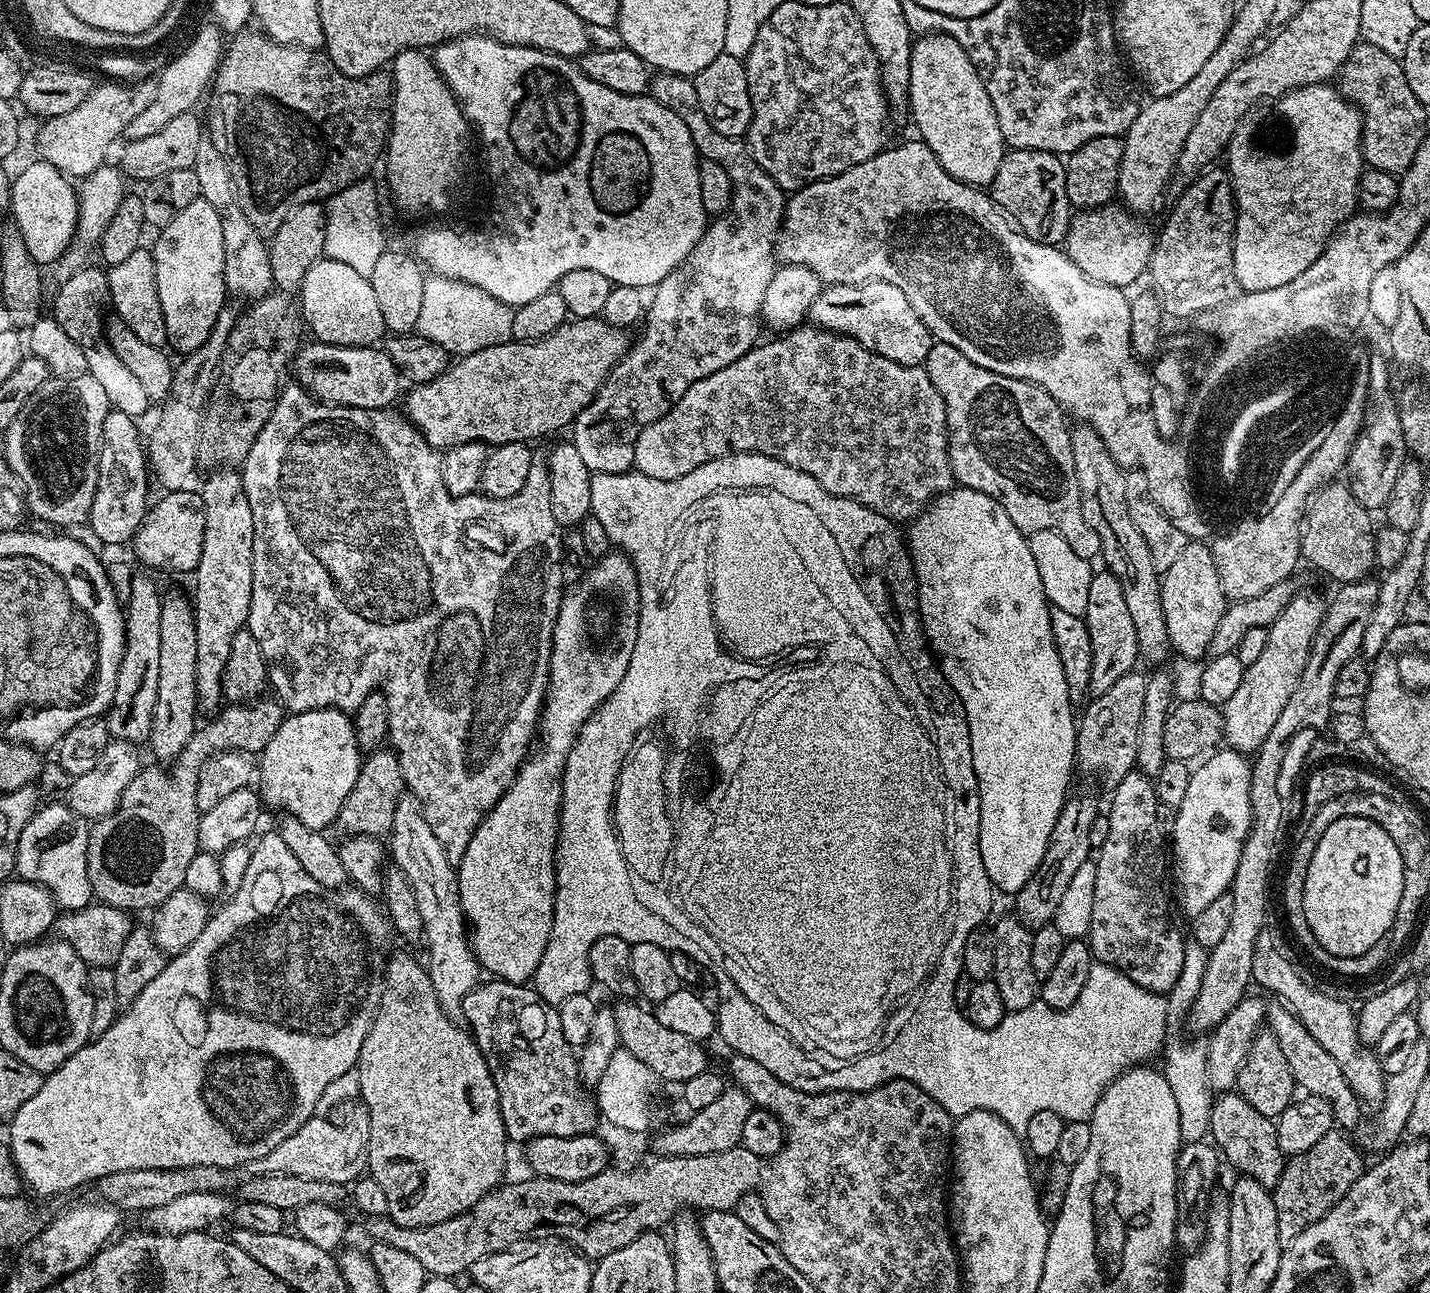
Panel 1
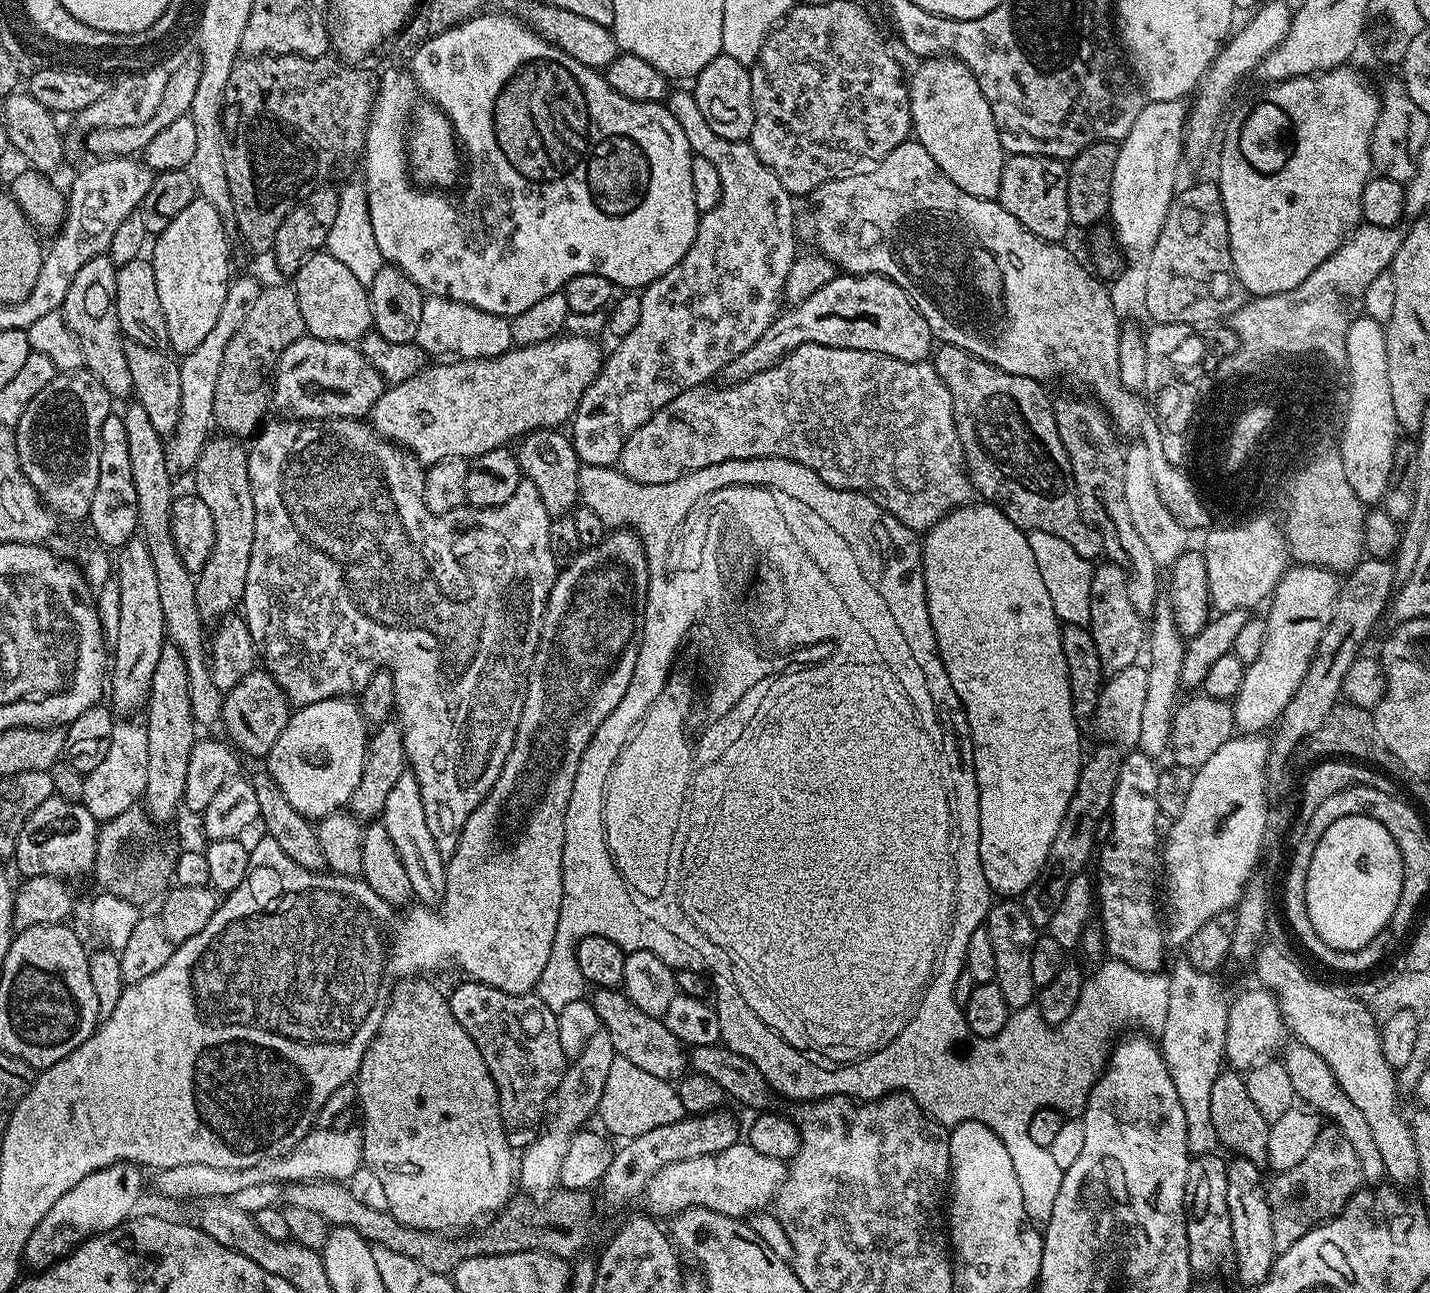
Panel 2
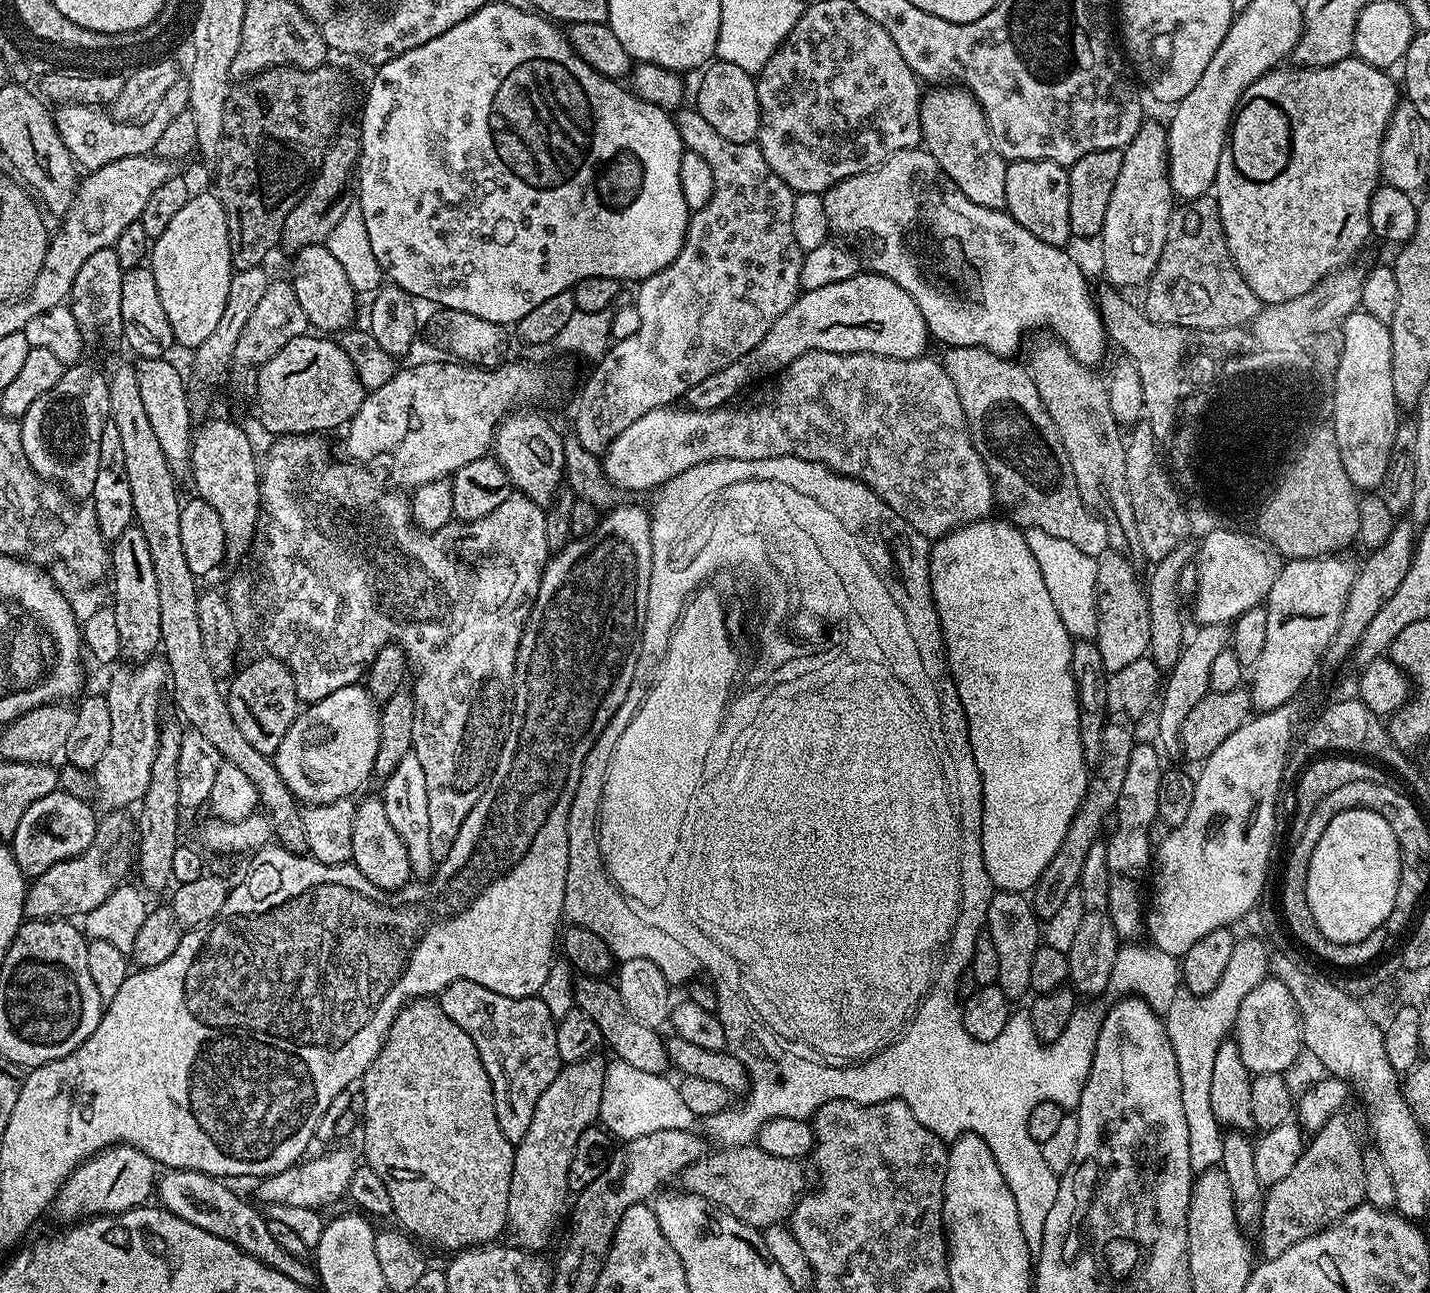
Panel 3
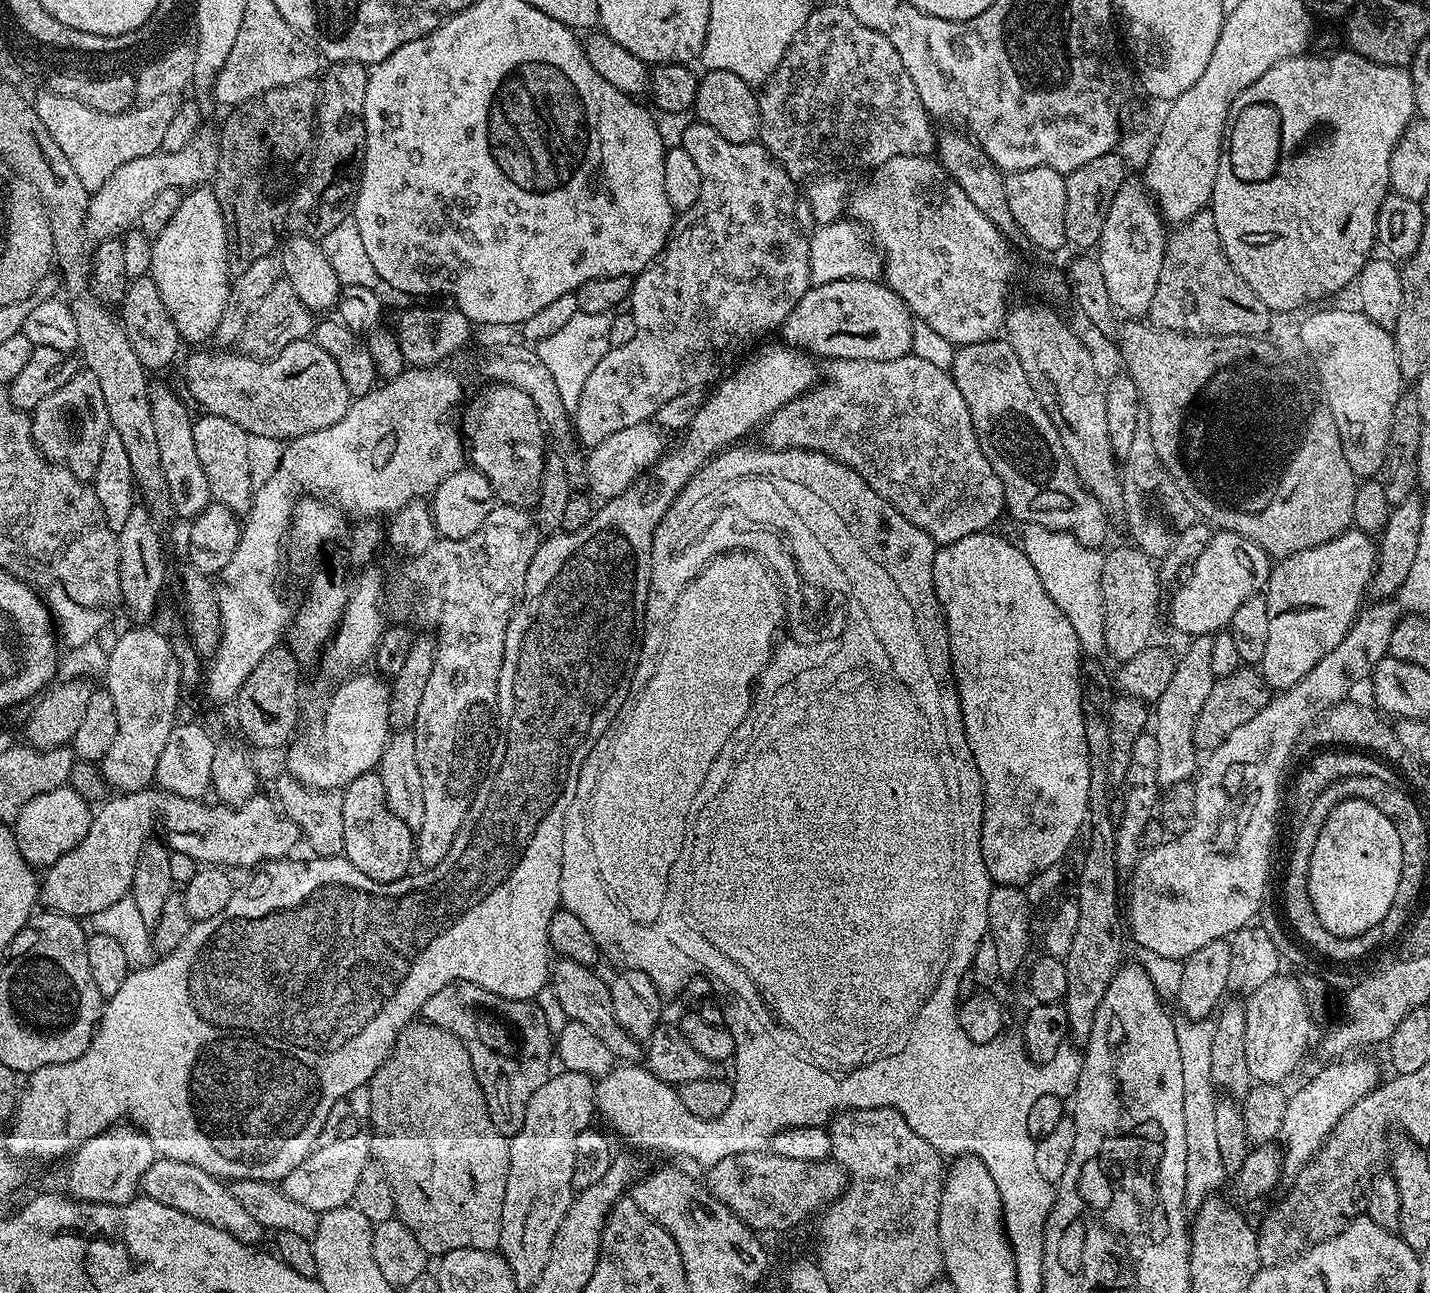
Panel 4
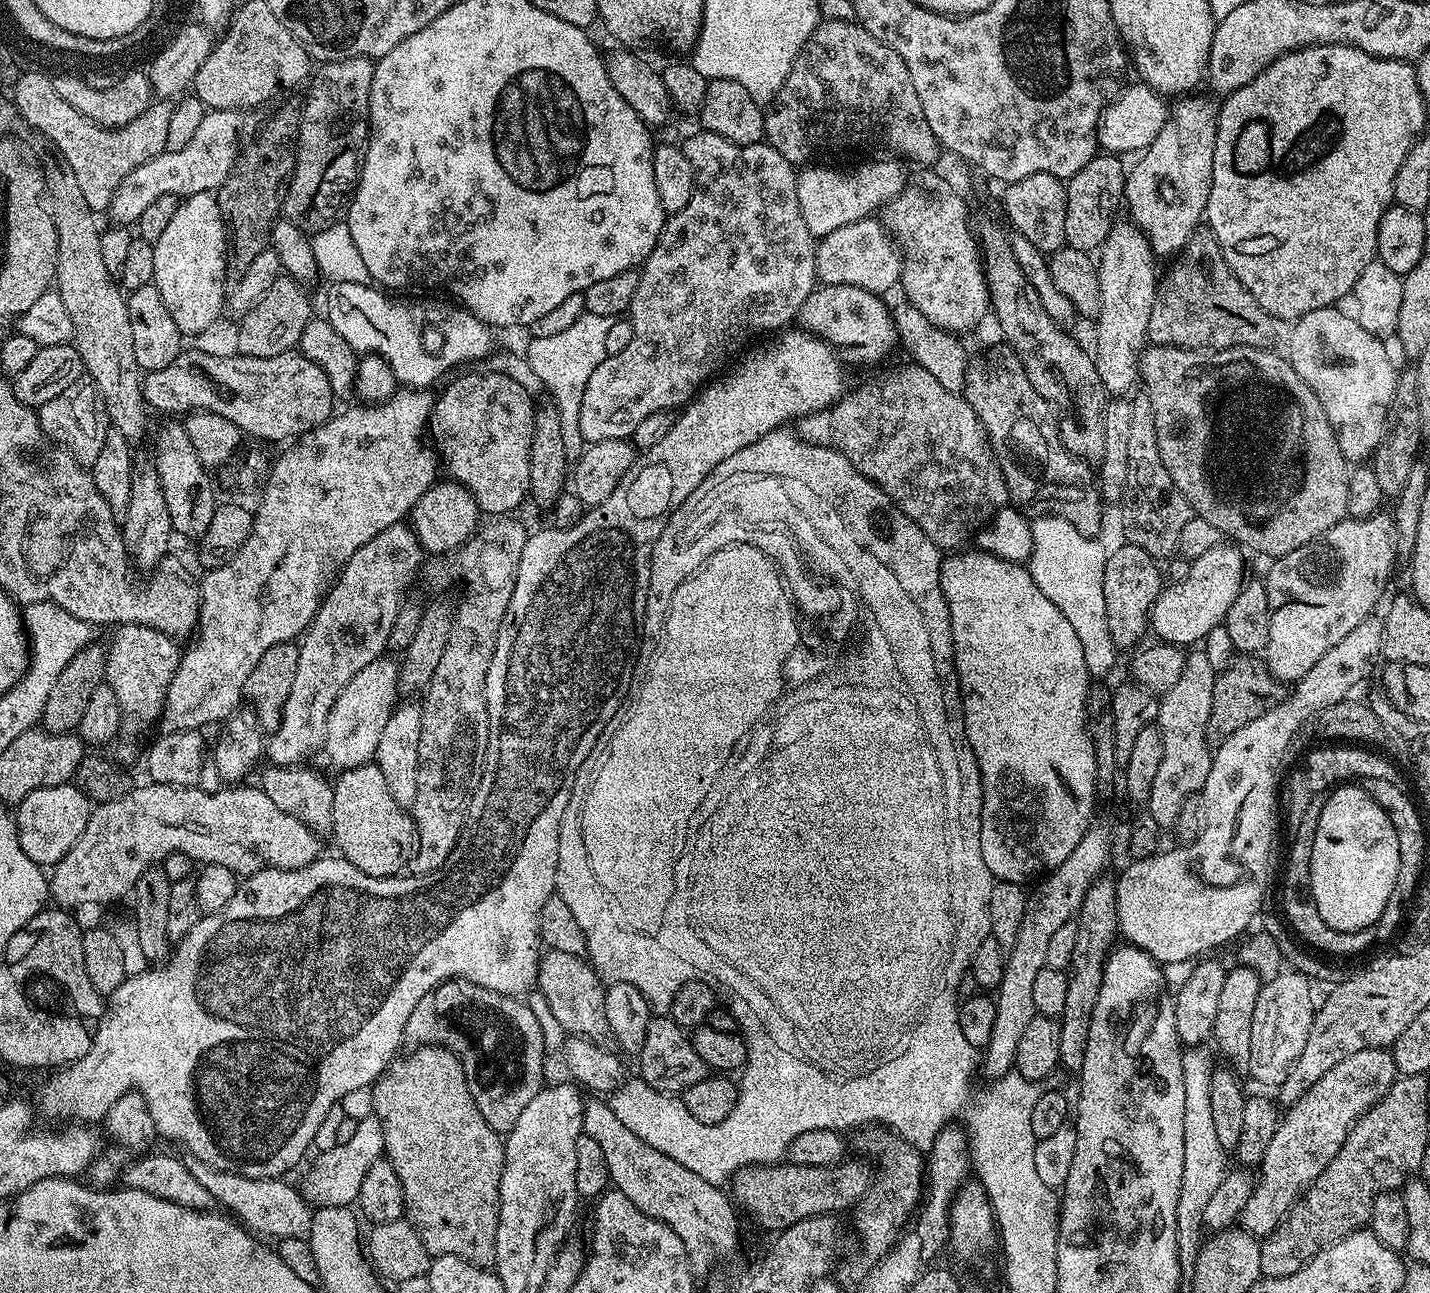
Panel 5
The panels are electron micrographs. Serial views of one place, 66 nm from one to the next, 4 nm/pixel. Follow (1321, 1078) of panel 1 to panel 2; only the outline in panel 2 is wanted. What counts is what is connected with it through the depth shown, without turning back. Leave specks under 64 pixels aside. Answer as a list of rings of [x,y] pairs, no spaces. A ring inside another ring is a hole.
[[[1292,1042],[1283,1049],[1282,1063],[1286,1074],[1290,1074],[1290,1086],[1294,1086],[1297,1097],[1307,1107],[1319,1112],[1321,1117],[1328,1119],[1329,1116],[1332,1119],[1329,1121],[1340,1129],[1346,1142],[1350,1142],[1350,1147],[1354,1149],[1354,1154],[1358,1157],[1363,1183],[1368,1186],[1379,1185],[1385,1179],[1385,1174],[1382,1154],[1374,1142],[1374,1133],[1370,1131],[1370,1125],[1362,1115],[1362,1110],[1358,1110],[1358,1106],[1354,1106],[1350,1098],[1346,1098],[1342,1086],[1338,1086],[1330,1066],[1326,1066],[1326,1058],[1322,1058],[1322,1054],[1314,1054],[1314,1050],[1310,1050],[1305,1044]]]

